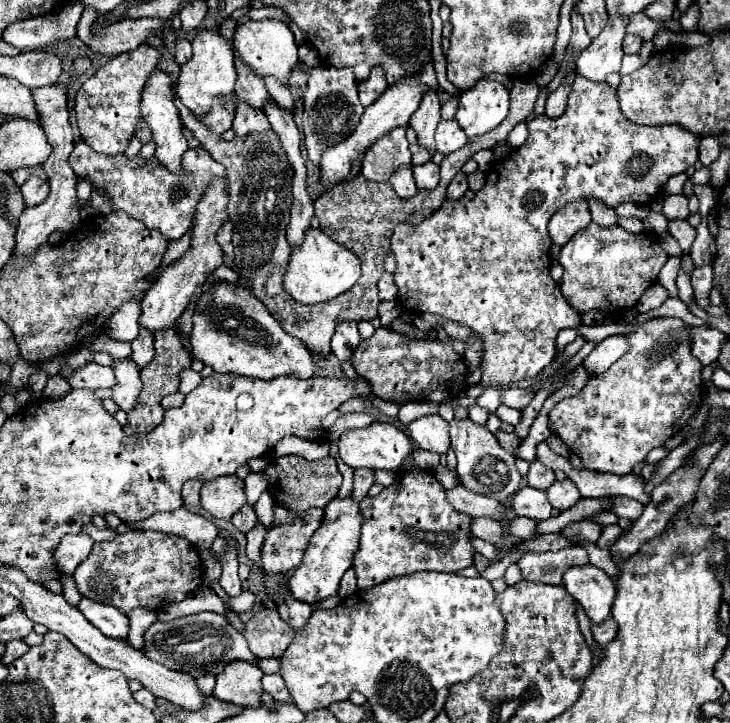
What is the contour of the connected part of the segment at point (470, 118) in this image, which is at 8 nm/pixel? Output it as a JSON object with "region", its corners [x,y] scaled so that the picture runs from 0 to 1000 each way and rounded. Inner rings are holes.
{"region":[[[658,111],[649,122],[630,133],[625,166],[641,191],[677,180],[699,149],[696,124],[685,113]]]}

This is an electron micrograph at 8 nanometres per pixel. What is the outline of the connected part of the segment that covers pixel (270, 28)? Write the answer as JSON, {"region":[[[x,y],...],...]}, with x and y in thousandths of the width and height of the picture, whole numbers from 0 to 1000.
{"region":[[[340,28],[323,39],[321,64],[329,72],[332,83],[356,105],[375,105],[386,113],[395,113],[400,94],[408,89],[408,64],[403,61],[403,50],[397,39],[384,28]]]}

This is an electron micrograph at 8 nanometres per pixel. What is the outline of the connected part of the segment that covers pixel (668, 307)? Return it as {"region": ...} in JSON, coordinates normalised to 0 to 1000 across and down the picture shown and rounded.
{"region":[[[916,411],[903,426],[884,434],[875,434],[871,438],[871,448],[893,438],[927,438],[947,451],[971,452],[968,445],[949,436],[930,411]]]}

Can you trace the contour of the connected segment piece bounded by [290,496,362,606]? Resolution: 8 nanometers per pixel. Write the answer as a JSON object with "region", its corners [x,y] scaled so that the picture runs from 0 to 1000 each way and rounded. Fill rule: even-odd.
{"region":[[[479,686],[458,689],[444,703],[441,728],[427,741],[414,780],[405,786],[403,797],[397,799],[397,813],[400,813],[400,822],[405,830],[414,830],[414,833],[430,838],[438,830],[463,822],[466,799],[482,783],[482,769],[485,769],[485,763],[490,758],[490,747],[493,747],[493,730],[496,730],[493,700]]]}

